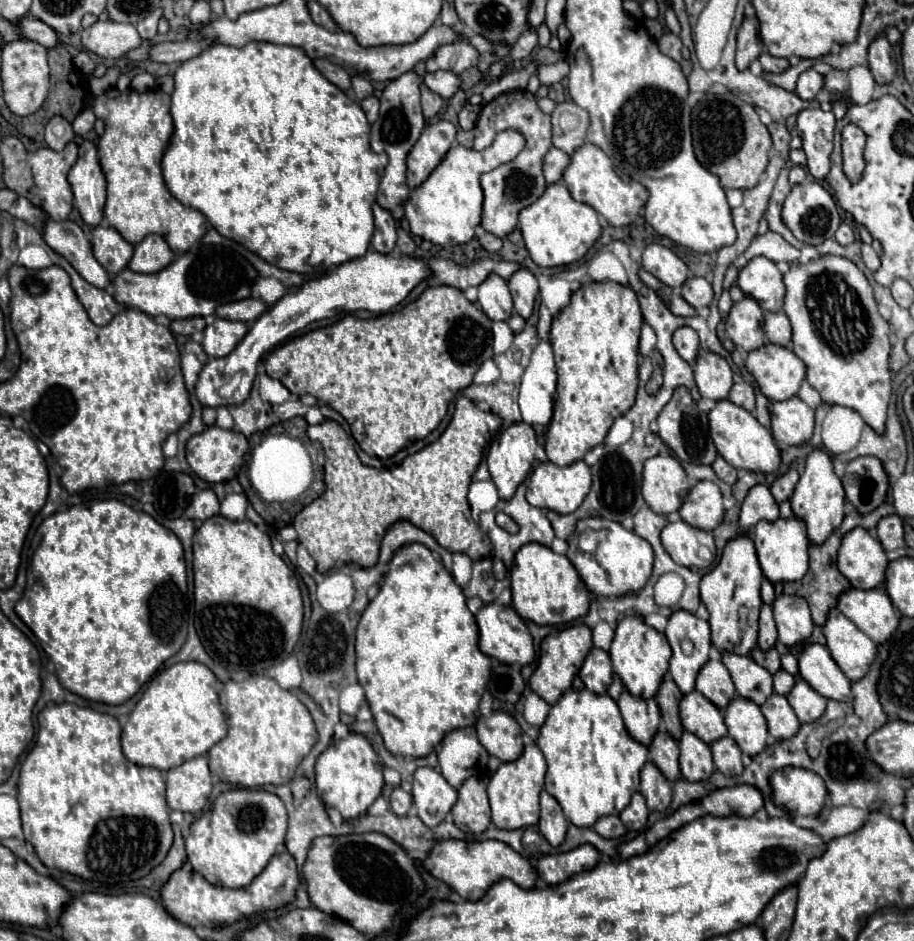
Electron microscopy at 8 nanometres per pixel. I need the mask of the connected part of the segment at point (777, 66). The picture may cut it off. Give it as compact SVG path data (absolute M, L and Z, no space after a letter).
M763 51L763 55L759 57L759 61L761 61L763 71L767 71L767 73L781 73L781 71L785 71L789 67L789 61L787 59L773 57L767 51Z

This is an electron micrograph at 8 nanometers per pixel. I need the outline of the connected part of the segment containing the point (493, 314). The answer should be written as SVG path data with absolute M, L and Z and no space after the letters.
M489 275L479 285L479 305L491 321L507 321L513 315L509 287L499 275Z

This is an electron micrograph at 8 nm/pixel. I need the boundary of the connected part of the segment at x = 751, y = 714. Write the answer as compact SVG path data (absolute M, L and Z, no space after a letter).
M735 697L723 715L729 737L735 739L745 755L759 755L767 747L767 721L753 701Z

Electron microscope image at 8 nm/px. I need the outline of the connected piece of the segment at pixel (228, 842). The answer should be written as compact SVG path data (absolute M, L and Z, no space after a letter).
M231 789L227 793L221 793L209 811L205 811L197 821L191 825L191 833L185 839L187 847L187 859L193 865L193 869L203 875L209 883L229 887L229 889L241 889L247 887L269 863L269 859L275 855L277 845L283 843L287 831L287 811L283 801L265 789Z

